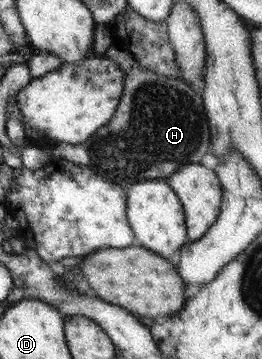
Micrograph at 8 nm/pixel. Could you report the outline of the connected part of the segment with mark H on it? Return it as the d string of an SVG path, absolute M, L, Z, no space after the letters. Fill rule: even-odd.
M116 44L110 45L104 55L114 60L122 67L123 72L126 72L123 96L119 100L114 118L110 123L100 127L82 146L57 143L51 149L51 153L64 160L70 160L74 164L80 165L85 162L100 176L106 176L124 188L143 180L167 179L184 165L208 162L212 145L209 124L206 124L207 119L204 120L204 108L202 108L200 94L196 94L185 80L160 76L142 68L131 52L120 49Z

